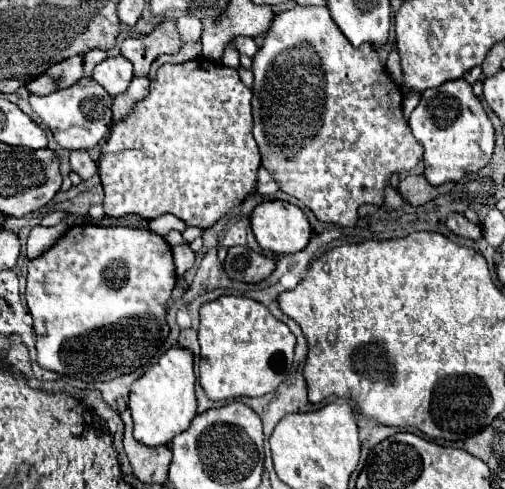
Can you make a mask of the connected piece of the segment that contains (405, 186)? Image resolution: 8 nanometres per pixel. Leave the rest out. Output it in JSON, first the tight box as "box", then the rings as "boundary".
{"box":[398,176,452,206],"boundary":[[[406,176],[398,182],[398,192],[402,198],[412,204],[412,206],[422,206],[442,194],[448,194],[452,190],[452,182],[442,184],[442,186],[432,186],[424,176]]]}

